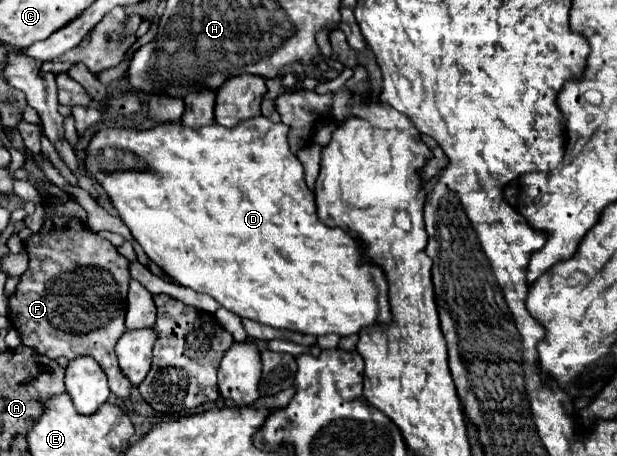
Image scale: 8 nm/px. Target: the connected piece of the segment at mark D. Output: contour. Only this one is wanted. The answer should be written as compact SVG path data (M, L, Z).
M259 116L255 120L239 122L233 128L223 128L219 124L203 126L203 128L183 128L181 122L175 124L157 124L149 130L135 130L135 128L103 128L99 130L89 146L85 156L85 170L105 188L109 202L117 208L121 222L129 228L133 238L141 244L149 260L153 260L159 268L163 268L173 280L179 284L213 296L221 306L235 312L241 318L255 320L259 324L267 324L273 328L285 328L295 330L303 334L339 334L349 336L359 332L363 326L369 324L387 324L391 320L391 310L387 302L387 280L379 266L375 264L361 264L361 250L357 242L339 228L329 228L317 220L317 208L315 208L315 194L305 184L303 178L303 166L297 160L297 156L289 150L287 144L287 126L275 124L265 116Z

